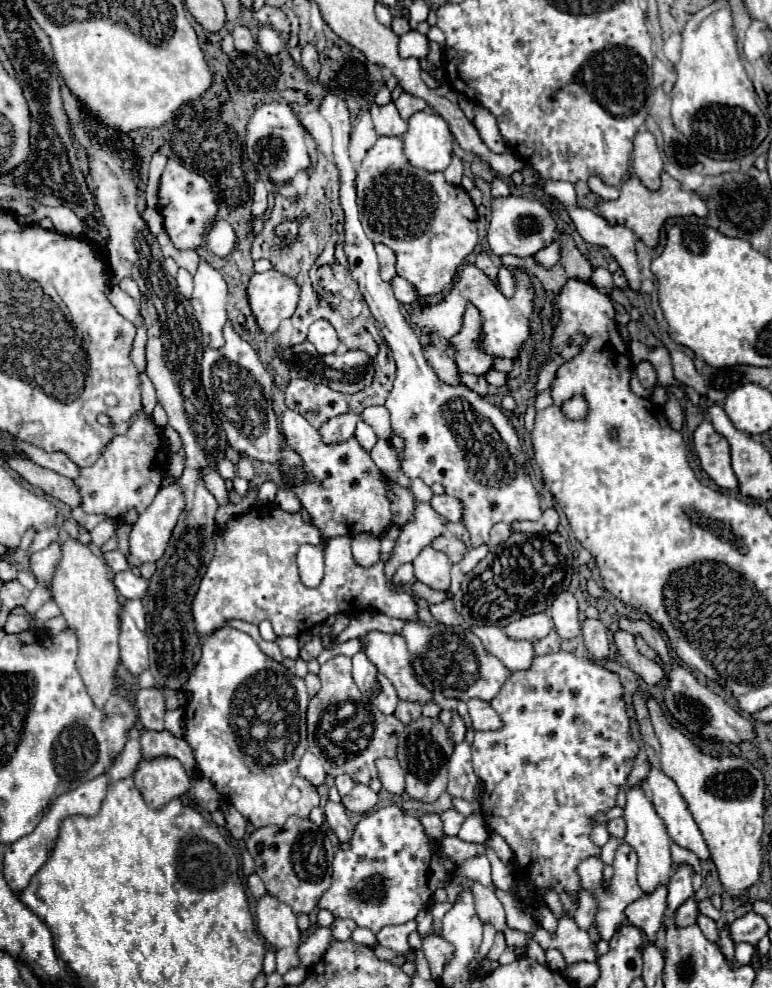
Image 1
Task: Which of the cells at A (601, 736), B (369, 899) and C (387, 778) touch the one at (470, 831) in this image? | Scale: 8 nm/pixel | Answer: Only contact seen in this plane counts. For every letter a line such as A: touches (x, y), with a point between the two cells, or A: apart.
A: touches (485, 823)
B: apart
C: apart

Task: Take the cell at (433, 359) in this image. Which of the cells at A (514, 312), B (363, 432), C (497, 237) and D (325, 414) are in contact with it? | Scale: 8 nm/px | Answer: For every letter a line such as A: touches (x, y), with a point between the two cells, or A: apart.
A: touches (446, 347)
B: apart
C: apart
D: apart

